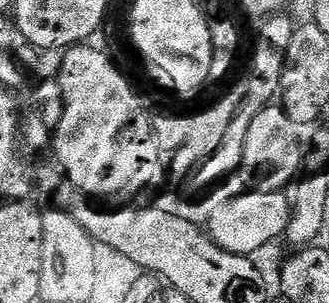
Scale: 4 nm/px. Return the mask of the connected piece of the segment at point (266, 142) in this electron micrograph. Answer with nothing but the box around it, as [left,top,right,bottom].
[238,105,305,192]

